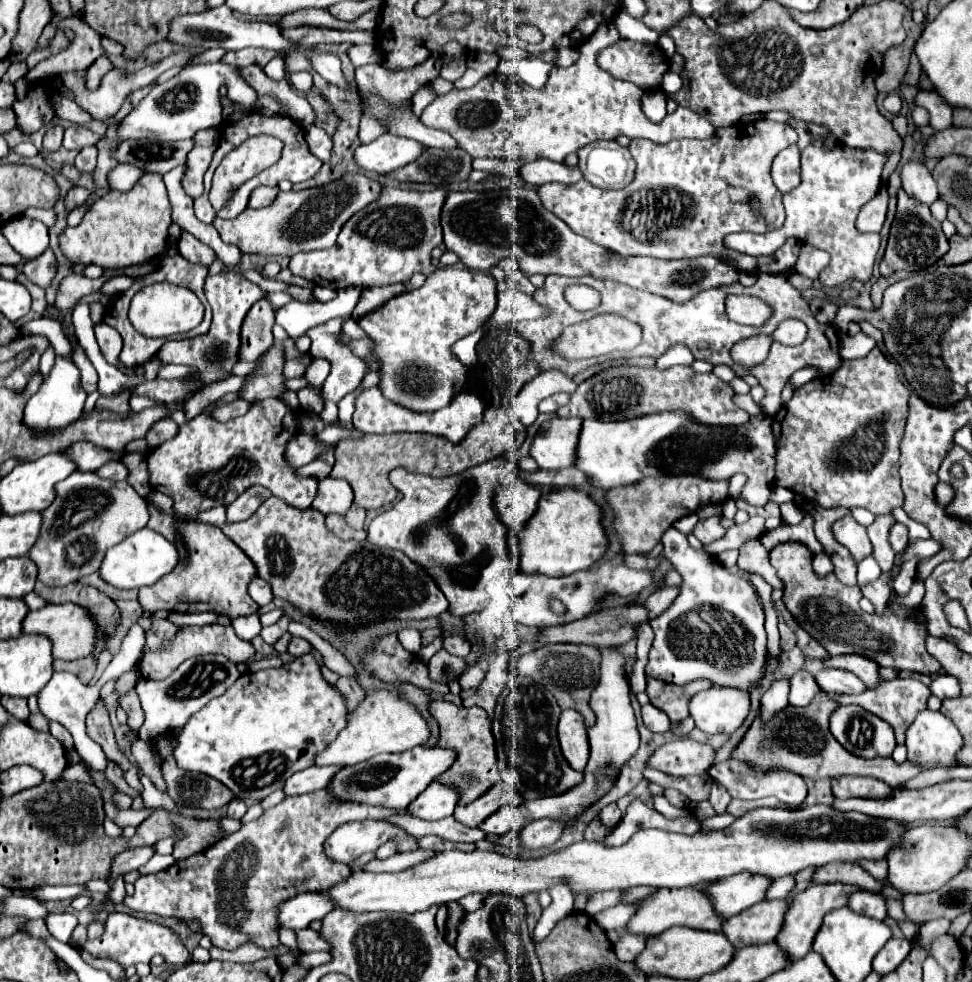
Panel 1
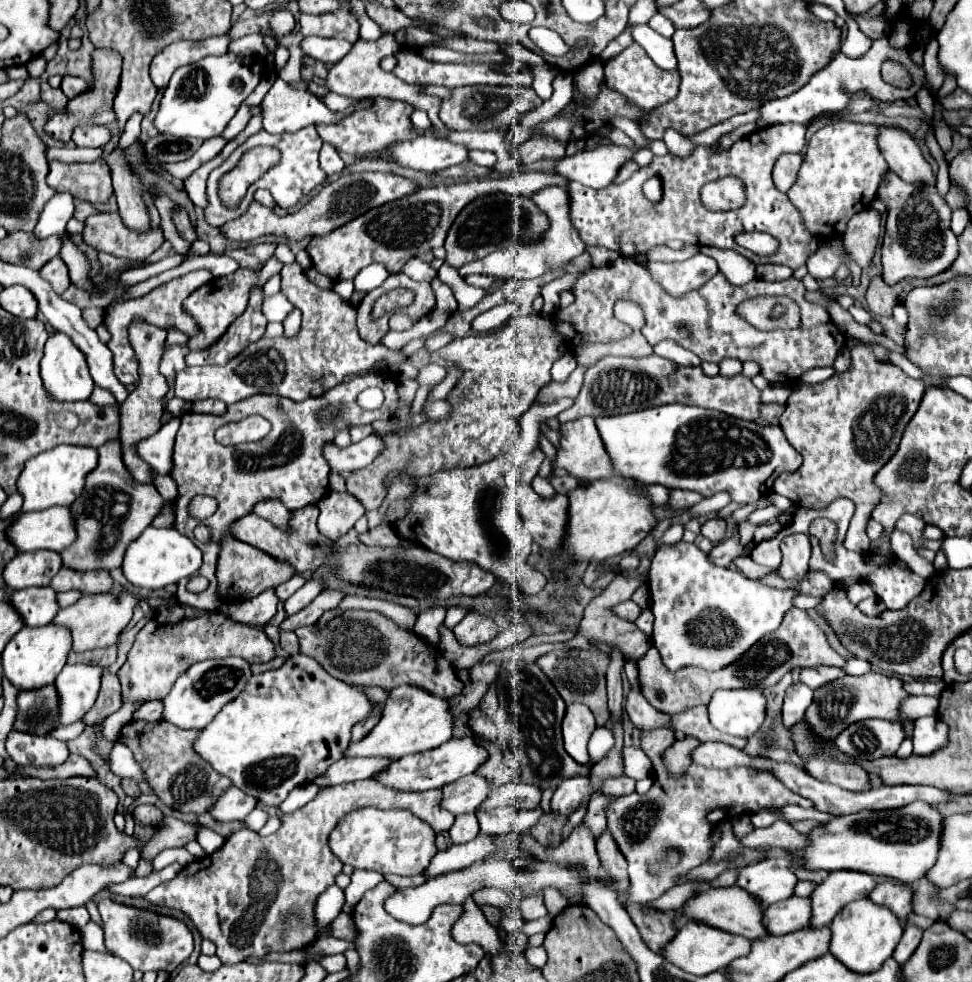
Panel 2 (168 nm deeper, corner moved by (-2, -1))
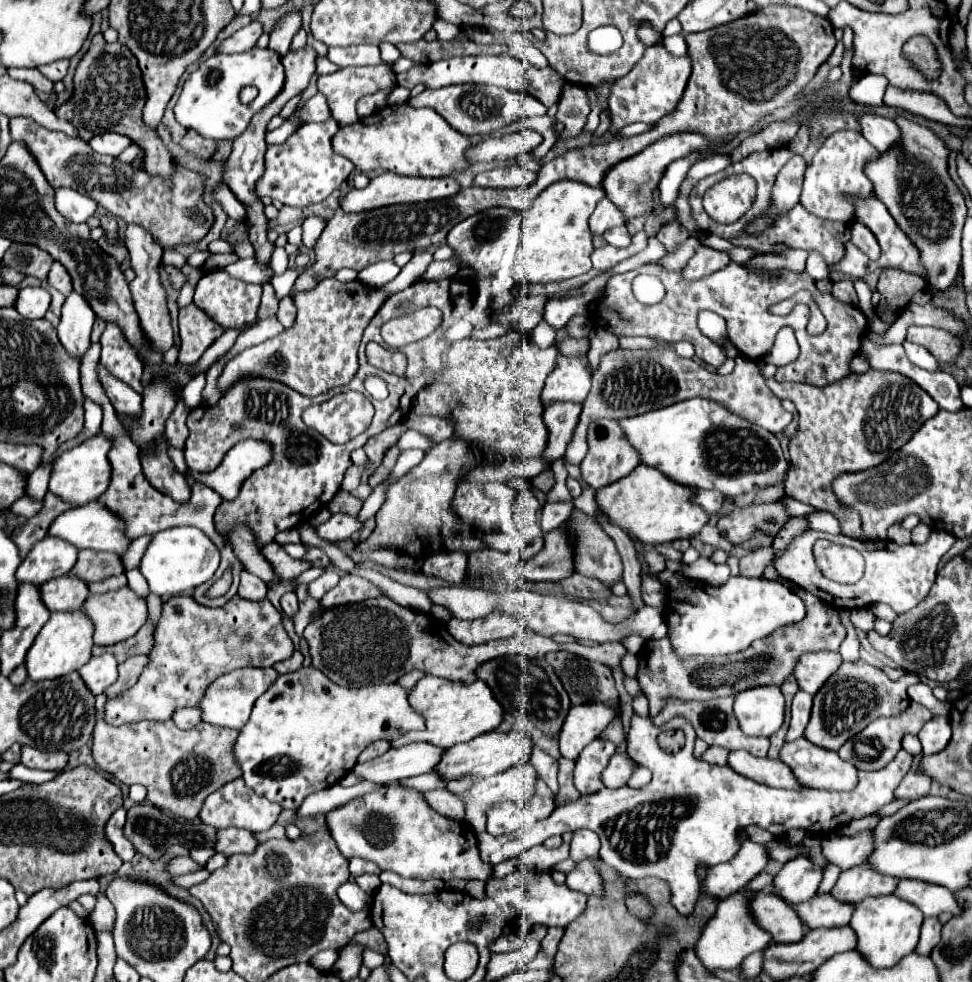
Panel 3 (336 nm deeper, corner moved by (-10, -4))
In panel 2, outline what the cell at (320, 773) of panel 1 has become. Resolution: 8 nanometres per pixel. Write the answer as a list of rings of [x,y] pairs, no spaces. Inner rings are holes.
[[[342,758],[334,762],[322,776],[314,778],[312,784],[326,788],[326,786],[336,786],[344,782],[356,782],[364,778],[372,778],[374,774],[382,772],[390,760],[386,758]]]

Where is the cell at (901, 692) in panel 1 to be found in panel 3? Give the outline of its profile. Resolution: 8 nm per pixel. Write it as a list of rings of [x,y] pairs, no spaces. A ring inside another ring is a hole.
[[[862,659],[842,661],[838,671],[814,695],[812,717],[804,737],[818,747],[838,751],[842,743],[862,731],[870,721],[878,717],[894,717],[906,711],[910,705],[906,689],[916,681],[920,681],[920,677],[914,677],[912,673],[906,673],[898,681],[890,681],[882,669],[872,667]]]

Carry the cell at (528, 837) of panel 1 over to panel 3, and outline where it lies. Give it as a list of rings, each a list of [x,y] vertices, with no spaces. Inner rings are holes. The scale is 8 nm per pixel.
[[[602,735],[596,737],[588,747],[584,747],[574,769],[574,785],[580,791],[580,795],[596,793],[604,787],[600,781],[600,773],[604,771],[614,751],[616,751],[616,745],[604,739]]]

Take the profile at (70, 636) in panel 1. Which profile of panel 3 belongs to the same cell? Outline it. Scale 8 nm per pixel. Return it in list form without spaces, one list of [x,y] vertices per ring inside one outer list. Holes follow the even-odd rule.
[[[128,585],[102,595],[90,595],[84,603],[84,613],[96,625],[94,643],[114,645],[132,637],[148,619],[144,601]]]

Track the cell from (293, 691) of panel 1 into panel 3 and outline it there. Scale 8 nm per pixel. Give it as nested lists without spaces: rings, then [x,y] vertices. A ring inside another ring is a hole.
[[[300,667],[294,673],[280,675],[278,681],[256,701],[250,721],[240,729],[234,755],[242,767],[242,775],[248,787],[282,805],[284,809],[296,811],[308,795],[340,783],[356,765],[358,755],[370,743],[380,739],[390,743],[408,731],[422,727],[424,717],[412,709],[408,703],[408,689],[400,687],[398,683],[340,687],[322,675],[316,667]]]

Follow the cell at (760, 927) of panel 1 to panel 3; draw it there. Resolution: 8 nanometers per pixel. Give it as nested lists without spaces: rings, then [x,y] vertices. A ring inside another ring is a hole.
[[[818,893],[814,899],[798,903],[796,909],[808,929],[848,925],[850,915],[854,913],[854,907],[850,907],[850,903],[838,903],[838,899],[834,899],[830,893]]]

